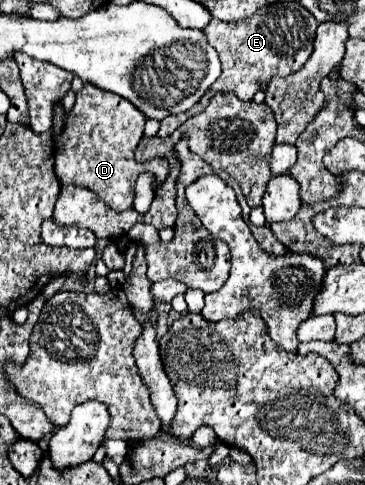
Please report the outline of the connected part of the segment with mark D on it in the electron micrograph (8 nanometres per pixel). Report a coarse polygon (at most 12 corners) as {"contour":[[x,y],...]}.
{"contour":[[86,84],[66,116],[54,172],[114,212],[134,180],[168,176],[134,160],[144,114]]}

